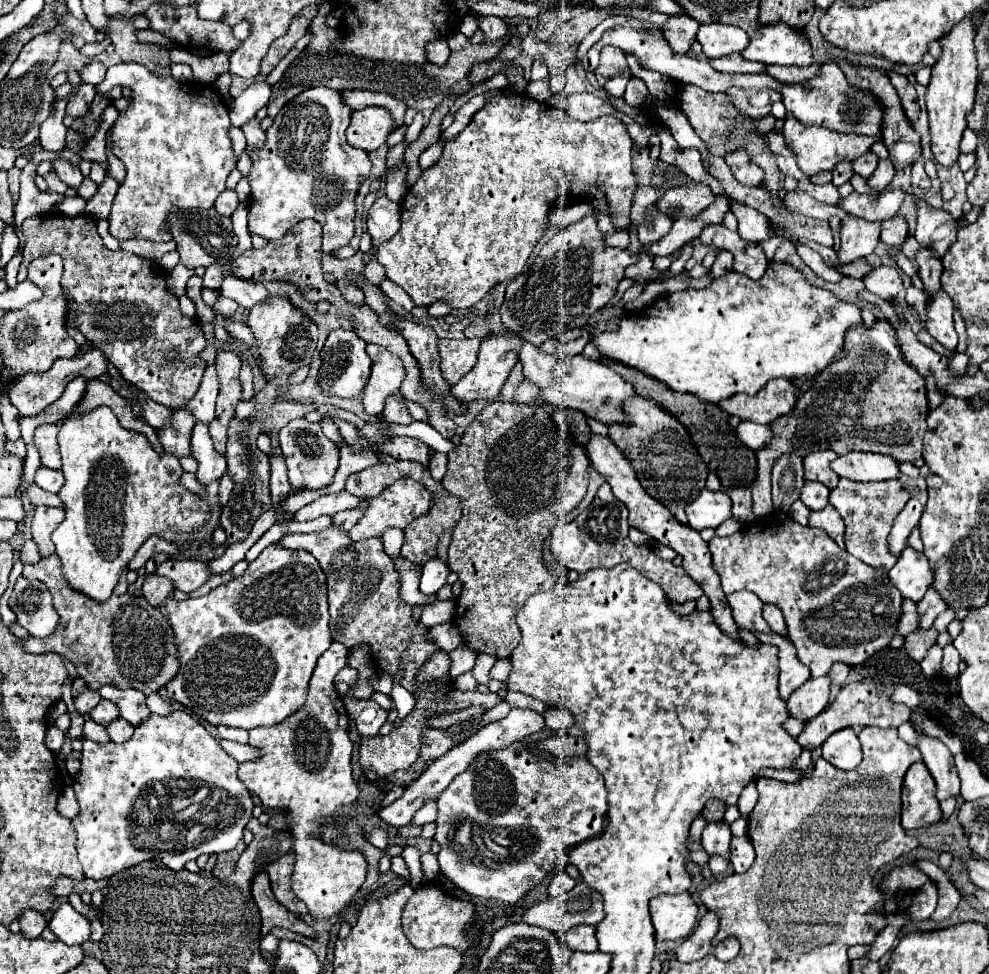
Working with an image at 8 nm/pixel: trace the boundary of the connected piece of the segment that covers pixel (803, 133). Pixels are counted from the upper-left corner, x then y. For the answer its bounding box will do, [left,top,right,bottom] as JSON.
[783,113,883,175]

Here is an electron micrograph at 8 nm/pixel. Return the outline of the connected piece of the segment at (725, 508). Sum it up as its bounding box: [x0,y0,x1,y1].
[687,489,731,531]

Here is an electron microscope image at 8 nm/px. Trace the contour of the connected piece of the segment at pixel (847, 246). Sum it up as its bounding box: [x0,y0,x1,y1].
[837,217,879,265]

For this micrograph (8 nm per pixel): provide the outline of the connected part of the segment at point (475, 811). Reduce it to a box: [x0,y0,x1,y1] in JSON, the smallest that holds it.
[435,741,607,903]

